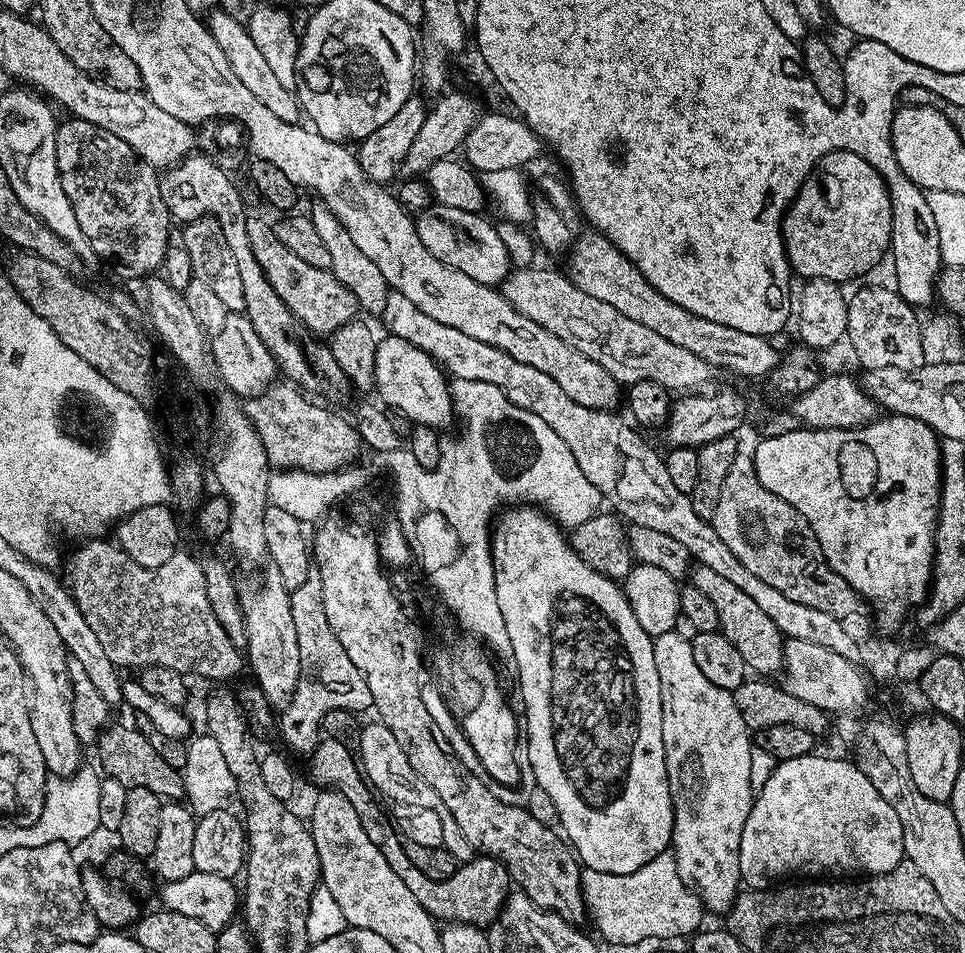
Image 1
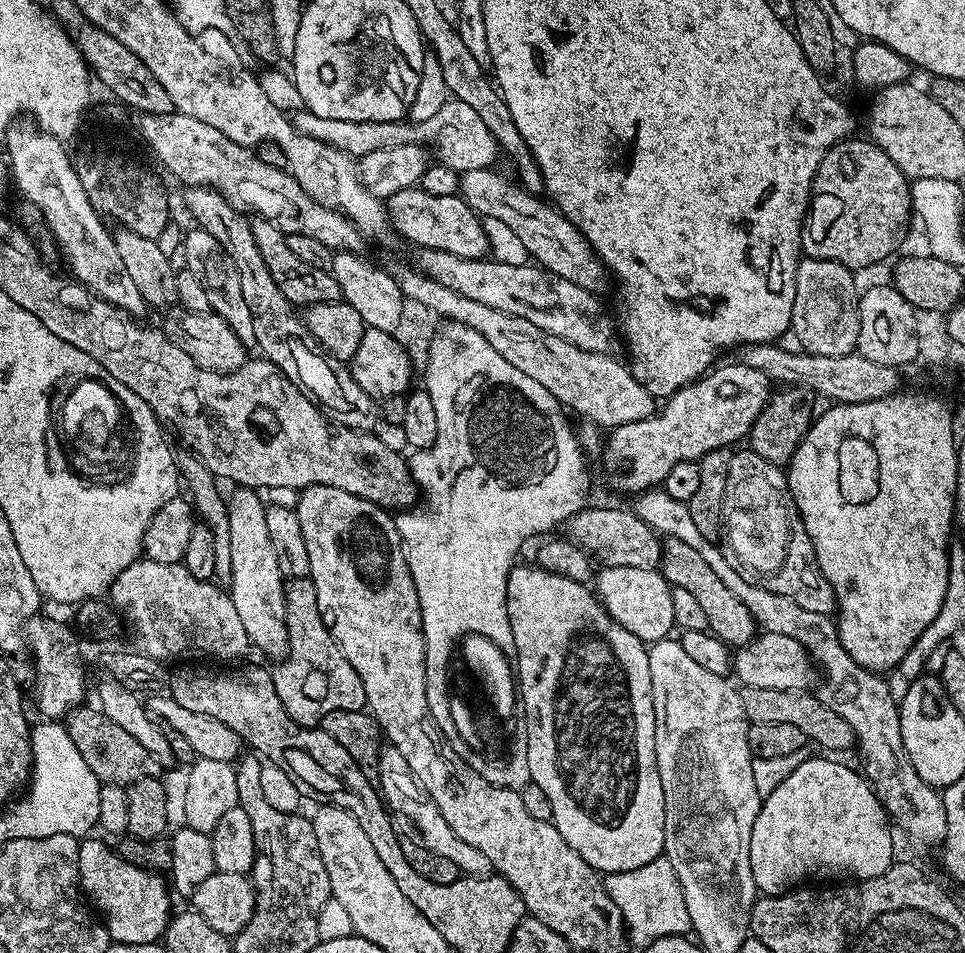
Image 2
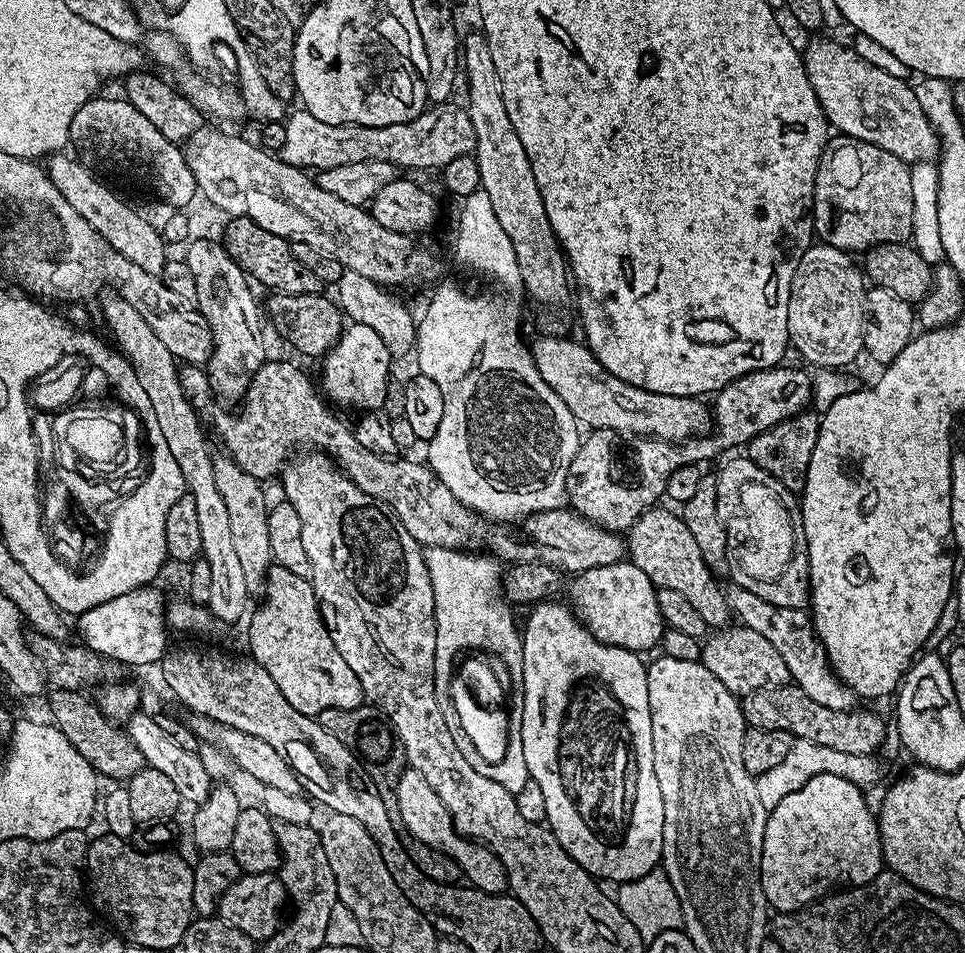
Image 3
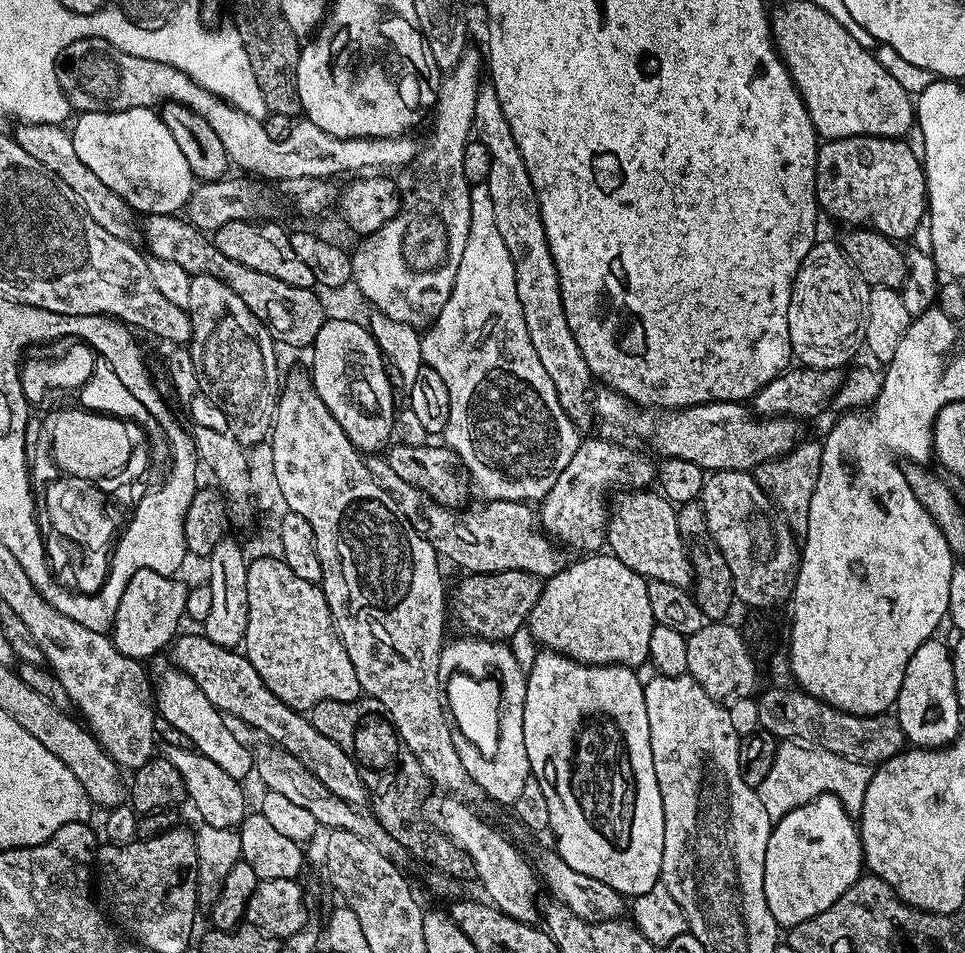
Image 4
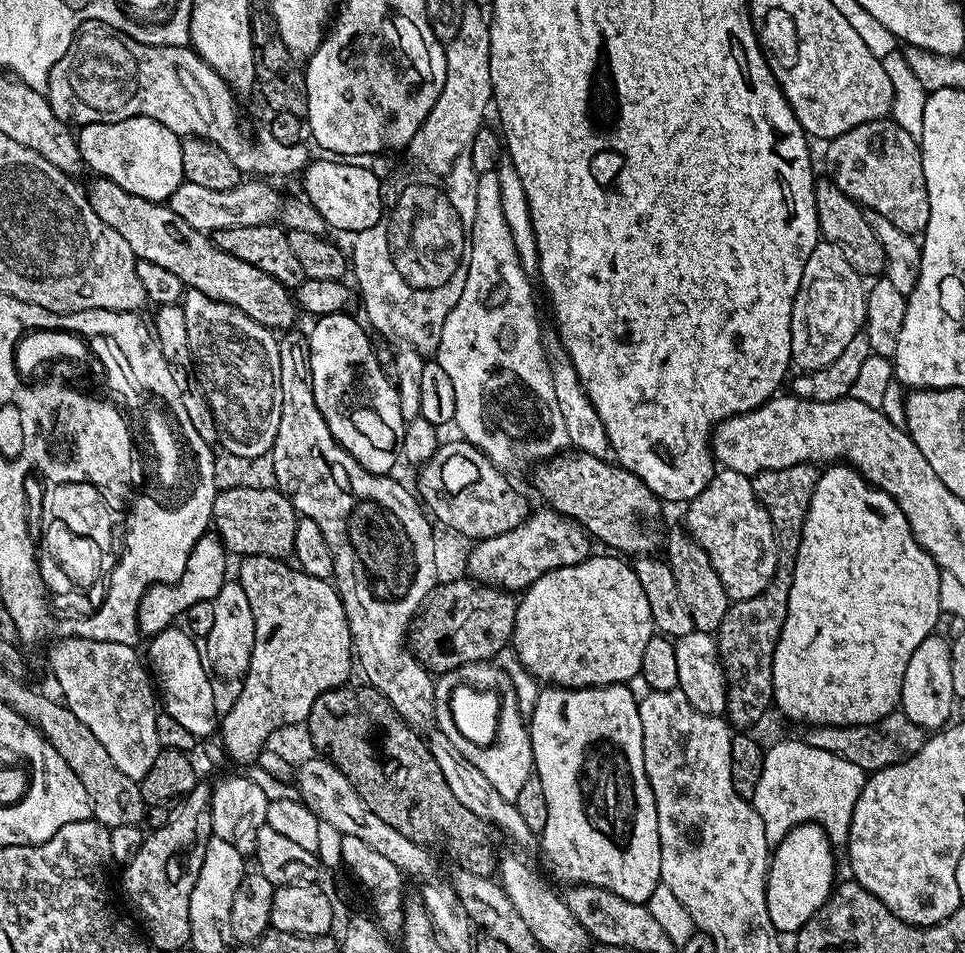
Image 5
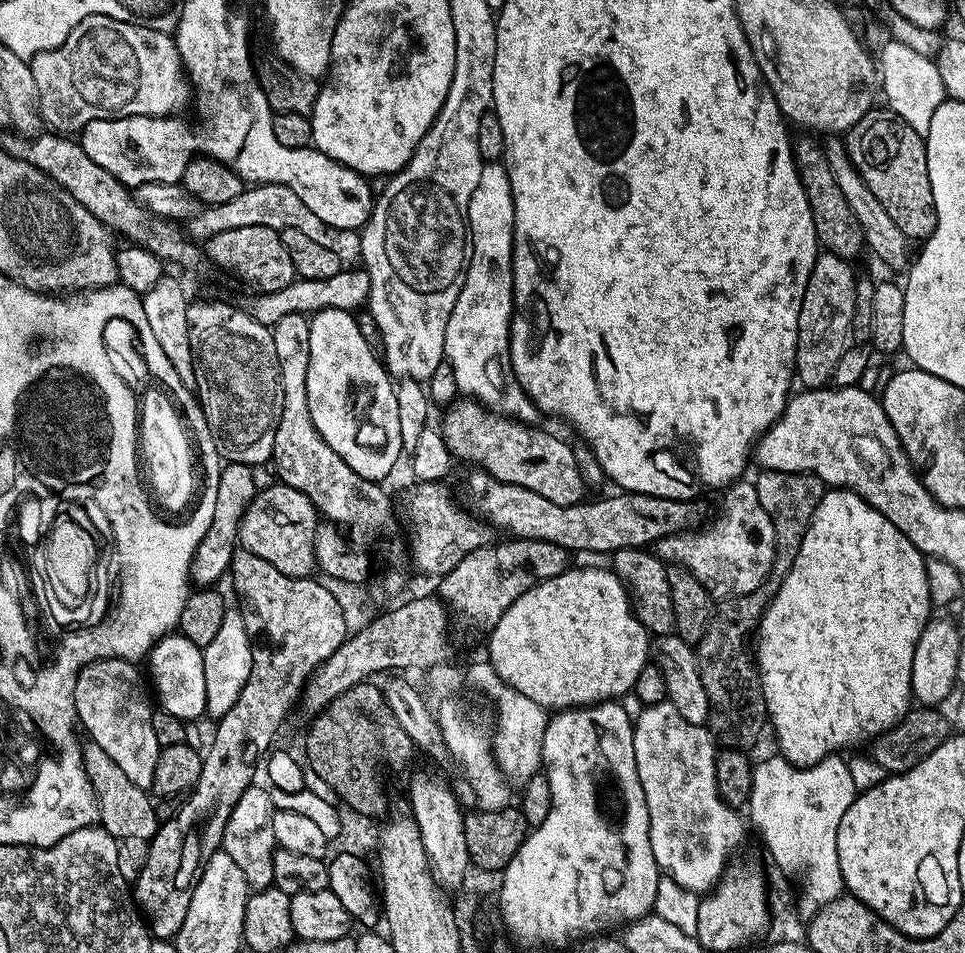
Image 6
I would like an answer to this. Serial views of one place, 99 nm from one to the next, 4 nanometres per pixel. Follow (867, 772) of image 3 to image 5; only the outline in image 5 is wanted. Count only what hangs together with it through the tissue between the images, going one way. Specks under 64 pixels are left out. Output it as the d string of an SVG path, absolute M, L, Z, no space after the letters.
M800 738L780 740L764 753L762 778L758 778L750 803L758 818L762 818L769 846L780 844L800 824L819 824L833 846L844 846L848 843L850 818L865 779L866 773L854 766L854 762L838 758L830 750L818 750Z

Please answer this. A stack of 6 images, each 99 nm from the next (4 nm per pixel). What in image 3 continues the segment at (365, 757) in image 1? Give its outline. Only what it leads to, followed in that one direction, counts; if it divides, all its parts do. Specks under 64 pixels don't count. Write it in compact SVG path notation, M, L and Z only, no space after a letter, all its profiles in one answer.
M405 767L400 773L394 794L398 798L398 810L395 815L407 835L454 858L454 862L458 862L463 879L471 887L497 894L503 893L508 888L508 875L500 859L489 848L485 848L477 841L469 840L453 826L451 814L446 810L446 806L442 806L442 798L438 798L438 794L430 790L426 778L422 778L418 770Z

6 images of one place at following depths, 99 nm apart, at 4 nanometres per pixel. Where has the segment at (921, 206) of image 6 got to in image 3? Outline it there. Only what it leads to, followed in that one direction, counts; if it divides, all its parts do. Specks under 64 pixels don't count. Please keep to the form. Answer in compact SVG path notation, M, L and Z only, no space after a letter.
M836 134L825 143L824 153L818 157L816 166L816 185L814 186L814 194L812 195L812 222L814 232L823 243L836 247L842 252L849 254L863 254L869 248L878 246L879 244L903 244L911 241L912 238L912 219L914 218L914 190L910 186L910 167L903 160L899 160L894 154L890 154L890 150L882 150L882 146L874 146L870 142L862 142L853 136Z

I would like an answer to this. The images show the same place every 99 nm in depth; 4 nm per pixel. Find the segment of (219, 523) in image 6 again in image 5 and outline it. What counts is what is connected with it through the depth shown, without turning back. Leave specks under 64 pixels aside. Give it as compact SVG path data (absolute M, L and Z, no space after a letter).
M207 532L200 536L190 550L182 577L172 584L152 584L139 602L137 629L141 635L153 636L173 625L182 613L197 602L212 601L228 579L229 553L217 533Z

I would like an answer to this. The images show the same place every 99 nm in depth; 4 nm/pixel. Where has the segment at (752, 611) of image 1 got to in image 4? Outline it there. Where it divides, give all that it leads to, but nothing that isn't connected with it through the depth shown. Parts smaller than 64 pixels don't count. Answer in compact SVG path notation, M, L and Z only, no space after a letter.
M628 490L623 493L624 497L610 508L608 517L608 534L606 548L611 555L618 558L625 566L630 566L645 580L657 580L658 582L670 582L670 586L691 589L692 563L688 557L688 545L684 543L682 534L678 530L678 518L676 517L677 505L669 497L653 490Z

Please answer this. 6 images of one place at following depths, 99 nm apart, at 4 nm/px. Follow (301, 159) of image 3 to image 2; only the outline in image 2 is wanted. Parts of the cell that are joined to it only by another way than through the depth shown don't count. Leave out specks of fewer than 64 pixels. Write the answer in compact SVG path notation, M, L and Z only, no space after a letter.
M449 98L442 106L442 110L438 110L438 114L434 114L434 118L426 118L426 122L421 124L398 120L394 122L342 122L342 118L318 118L318 114L310 111L305 111L303 116L304 121L299 121L298 124L299 131L303 135L316 138L318 142L326 142L326 146L334 146L354 158L371 154L374 150L386 150L386 146L402 146L403 144L433 146L432 144L436 144L436 152L434 148L435 159L461 174L470 170L490 168L497 163L495 160L496 154L498 156L498 145L494 134L490 134L490 129L486 127L486 122L482 122L482 118L472 107L466 106L466 102L455 98Z

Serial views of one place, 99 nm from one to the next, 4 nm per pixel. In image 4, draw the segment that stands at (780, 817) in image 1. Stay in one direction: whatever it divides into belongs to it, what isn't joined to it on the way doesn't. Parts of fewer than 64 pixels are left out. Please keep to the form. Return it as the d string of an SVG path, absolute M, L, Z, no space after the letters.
M819 796L773 823L764 863L766 906L781 929L790 929L834 906L865 868L860 830L853 813L844 809L837 796Z

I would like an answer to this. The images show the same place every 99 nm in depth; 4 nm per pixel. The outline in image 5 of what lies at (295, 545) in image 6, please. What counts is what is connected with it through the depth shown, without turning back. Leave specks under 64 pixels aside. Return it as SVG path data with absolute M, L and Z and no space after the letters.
M274 486L260 489L232 487L217 491L212 507L213 527L227 551L237 557L289 557L294 550L295 532L299 513L287 495Z

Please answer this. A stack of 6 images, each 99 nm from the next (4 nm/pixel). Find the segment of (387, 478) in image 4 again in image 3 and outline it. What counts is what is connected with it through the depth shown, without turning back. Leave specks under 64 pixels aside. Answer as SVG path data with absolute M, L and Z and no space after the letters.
M265 359L263 366L254 373L252 380L248 383L248 390L242 397L244 405L237 412L220 412L216 416L216 432L220 435L221 442L224 443L223 451L231 456L234 462L238 462L238 466L242 466L242 470L246 470L246 474L254 474L256 480L265 482L273 479L297 450L319 450L336 461L340 471L352 479L354 486L358 486L358 490L370 494L370 498L387 506L392 515L400 521L402 527L421 546L447 546L450 549L478 550L481 549L480 546L486 544L490 548L488 549L489 553L503 563L542 561L544 564L552 565L572 576L598 566L619 563L625 557L626 542L619 533L598 527L597 524L590 522L566 506L554 510L533 512L525 517L523 526L515 527L518 528L516 530L510 529L513 528L510 526L506 527L491 522L487 517L466 507L464 503L458 502L458 498L455 498L454 494L450 494L447 486L437 480L421 461L420 465L416 460L400 460L401 458L380 456L378 453L366 450L355 438L353 429L348 424L344 425L324 405L325 397L321 395L318 388L317 392L315 386L312 385L311 378L302 369L295 368L290 361Z

